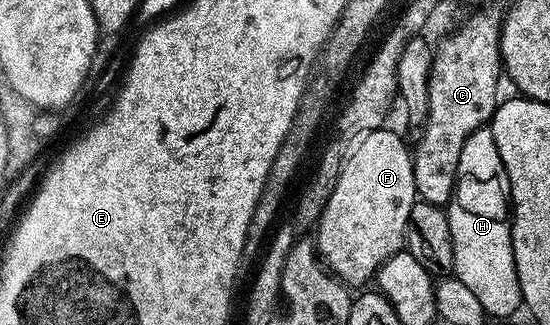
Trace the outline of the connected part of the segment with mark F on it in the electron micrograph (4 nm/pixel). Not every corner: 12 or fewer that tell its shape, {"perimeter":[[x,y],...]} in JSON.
{"perimeter":[[370,131],[316,224],[335,279],[371,282],[403,250],[411,148]]}

